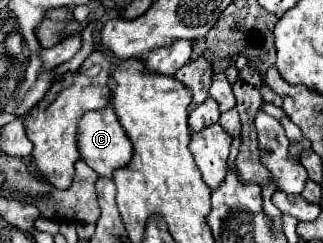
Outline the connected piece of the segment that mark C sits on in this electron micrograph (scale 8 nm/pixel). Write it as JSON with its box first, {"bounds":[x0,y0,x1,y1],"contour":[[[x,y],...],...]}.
{"bounds":[79,106,133,178],"contour":[[[107,106],[107,110],[99,112],[87,112],[79,122],[79,152],[81,158],[101,176],[101,178],[113,178],[113,172],[119,168],[125,168],[131,162],[133,146],[127,138],[123,126],[119,124],[117,114],[113,108]]]}

